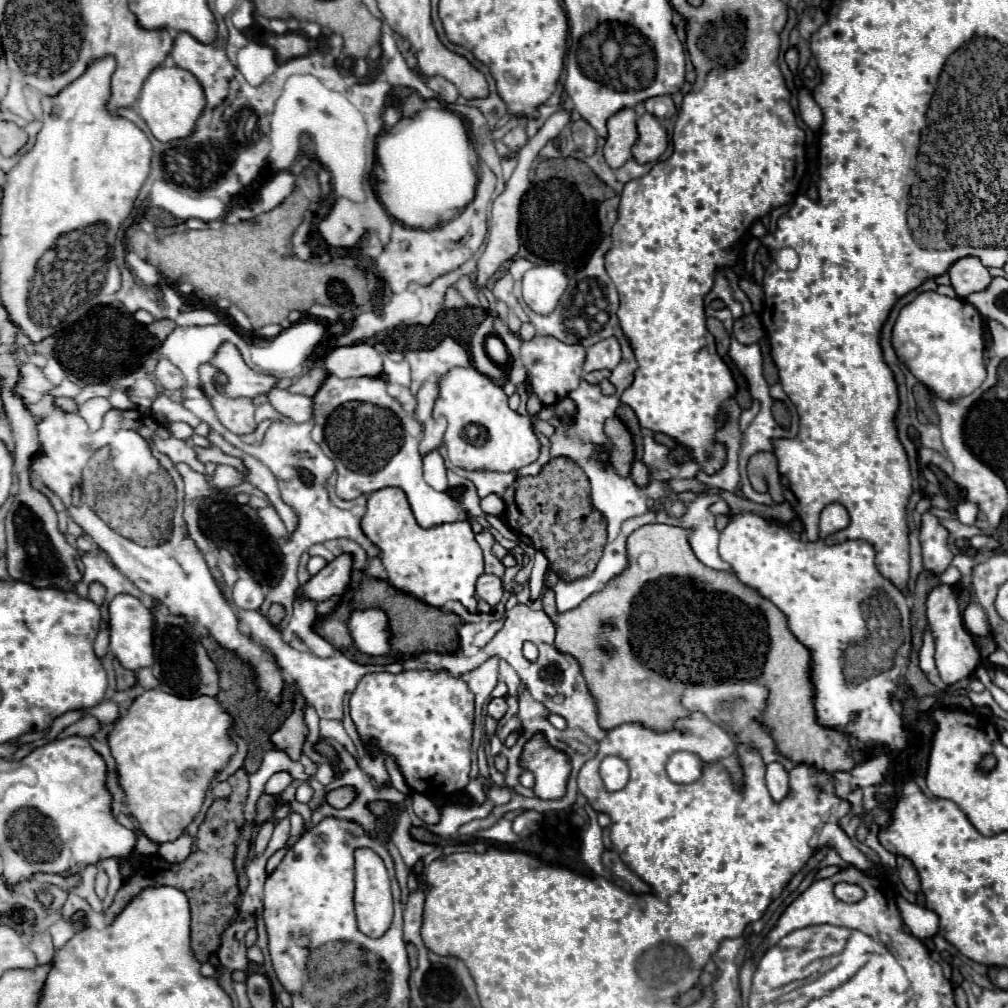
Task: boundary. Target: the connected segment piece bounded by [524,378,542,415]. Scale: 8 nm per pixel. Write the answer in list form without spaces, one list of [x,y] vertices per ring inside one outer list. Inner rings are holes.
[[[529,378],[525,380],[525,384],[526,385],[524,385],[524,387],[529,392],[529,399],[526,404],[527,413],[529,415],[535,415],[541,410],[542,404],[538,400],[537,396],[532,392]]]

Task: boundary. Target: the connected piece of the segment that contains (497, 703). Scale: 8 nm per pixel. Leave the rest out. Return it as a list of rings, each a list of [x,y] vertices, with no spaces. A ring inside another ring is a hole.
[[[494,698],[490,704],[488,704],[488,714],[494,718],[494,720],[500,720],[504,714],[506,714],[508,706],[506,706],[506,700],[504,698]]]

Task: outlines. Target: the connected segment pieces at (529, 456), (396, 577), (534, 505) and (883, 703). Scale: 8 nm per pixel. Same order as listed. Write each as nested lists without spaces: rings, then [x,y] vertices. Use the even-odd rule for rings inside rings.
[[[452,368],[438,380],[438,398],[434,404],[436,416],[446,416],[446,448],[448,458],[454,466],[464,470],[482,470],[482,472],[514,472],[538,458],[540,442],[534,436],[532,420],[550,420],[554,416],[552,408],[542,408],[534,418],[520,416],[508,408],[508,396],[504,390],[476,368]]]
[[[382,488],[380,492],[368,496],[366,514],[362,516],[360,526],[368,540],[380,548],[388,582],[396,590],[434,608],[444,608],[448,600],[458,600],[470,614],[476,612],[474,584],[484,574],[484,560],[480,546],[474,540],[470,522],[420,528],[408,508],[404,492],[400,492],[400,488]]]
[[[558,456],[552,458],[548,464],[542,466],[538,476],[526,476],[526,478],[516,478],[504,492],[502,496],[506,504],[506,522],[508,526],[522,536],[528,536],[532,540],[534,550],[544,552],[548,558],[548,568],[560,574],[566,582],[590,576],[602,558],[604,546],[606,546],[606,520],[602,514],[592,506],[590,500],[590,482],[584,474],[584,470],[570,458]]]
[[[716,502],[712,508],[712,514],[722,514],[722,516],[728,516],[728,524],[726,528],[722,530],[720,538],[722,538],[722,546],[720,546],[720,558],[724,562],[730,564],[732,572],[738,576],[738,580],[744,584],[744,586],[750,586],[754,588],[762,598],[770,600],[774,606],[780,608],[780,612],[786,616],[788,620],[788,628],[790,632],[796,636],[796,640],[800,640],[800,644],[804,644],[804,648],[810,652],[810,684],[814,688],[814,714],[816,714],[816,722],[822,726],[822,728],[830,728],[830,730],[836,730],[836,732],[842,732],[866,746],[884,746],[888,748],[888,752],[892,756],[898,756],[900,752],[912,748],[910,746],[910,740],[908,740],[908,732],[904,728],[904,722],[902,722],[902,714],[898,710],[898,706],[906,700],[906,698],[912,698],[912,690],[908,690],[908,686],[904,684],[904,674],[902,670],[906,668],[908,664],[908,654],[912,650],[912,636],[910,636],[910,608],[908,608],[908,600],[906,596],[888,580],[884,578],[878,570],[876,570],[876,564],[874,564],[874,548],[864,542],[864,540],[848,540],[848,542],[842,542],[842,544],[834,544],[834,546],[828,546],[824,544],[822,540],[818,542],[802,542],[797,536],[791,533],[786,528],[782,528],[775,521],[768,521],[762,518],[762,516],[756,516],[756,514],[732,514],[728,504],[726,502]]]

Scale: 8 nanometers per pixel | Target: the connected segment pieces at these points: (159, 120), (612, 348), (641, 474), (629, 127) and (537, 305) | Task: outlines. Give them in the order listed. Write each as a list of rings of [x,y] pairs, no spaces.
[[[158,66],[146,78],[134,108],[146,120],[150,132],[160,142],[170,142],[170,140],[192,134],[192,128],[196,126],[196,120],[198,120],[200,112],[204,110],[204,90],[200,88],[200,82],[188,70],[178,68],[178,66],[174,66],[174,68]]]
[[[608,338],[602,340],[600,344],[594,344],[592,348],[586,350],[586,362],[584,362],[584,372],[594,372],[594,370],[614,370],[614,366],[620,362],[620,346],[616,340]]]
[[[636,460],[634,464],[632,464],[632,470],[630,470],[630,476],[634,478],[634,482],[636,482],[636,486],[646,486],[648,484],[648,476],[650,476],[652,472],[650,472],[650,468],[644,464],[644,462],[640,462],[640,460]]]
[[[622,108],[614,116],[608,118],[608,122],[606,122],[608,136],[606,136],[606,144],[604,144],[602,152],[604,152],[604,160],[610,168],[620,168],[626,160],[632,158],[630,150],[632,150],[634,142],[638,140],[636,118],[638,116],[636,116],[634,108]]]
[[[534,266],[522,278],[524,302],[538,314],[550,314],[568,286],[568,278],[554,266]]]

